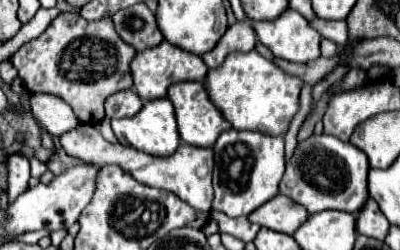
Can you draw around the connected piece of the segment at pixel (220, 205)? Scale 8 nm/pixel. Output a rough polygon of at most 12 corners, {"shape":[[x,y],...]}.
{"shape":[[227,130],[213,210],[249,216],[279,194],[283,136]]}

